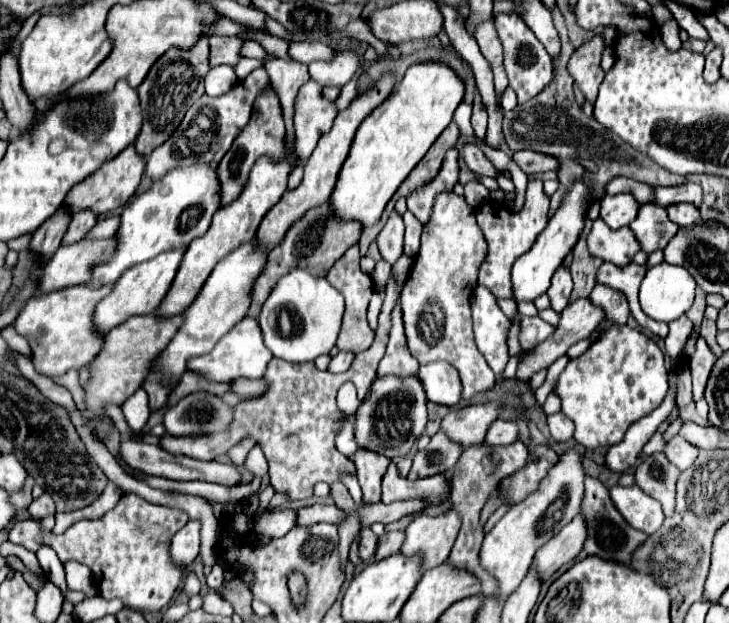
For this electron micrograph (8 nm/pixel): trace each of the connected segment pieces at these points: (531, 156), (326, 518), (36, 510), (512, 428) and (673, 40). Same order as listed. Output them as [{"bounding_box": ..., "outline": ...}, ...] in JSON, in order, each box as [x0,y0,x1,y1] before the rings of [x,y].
[{"bounding_box":[512,149,560,175],"outline":[[[530,149],[516,151],[512,155],[512,159],[520,165],[520,169],[526,175],[534,175],[534,173],[542,173],[542,171],[556,171],[560,165],[560,161],[556,161],[556,157],[548,157],[546,153],[536,153]]]},{"bounding_box":[296,505,344,525],"outline":[[[310,505],[298,509],[298,523],[296,525],[314,525],[314,523],[334,523],[340,525],[344,521],[344,509],[336,505]]]},{"bounding_box":[28,493,56,519],"outline":[[[44,493],[42,497],[38,497],[38,499],[34,499],[34,501],[30,503],[28,511],[30,511],[30,515],[32,515],[34,519],[42,519],[42,517],[48,517],[48,515],[54,515],[54,513],[56,513],[56,511],[54,511],[54,501],[52,501],[52,497],[48,497],[46,493]]]},{"bounding_box":[484,419,518,445],"outline":[[[496,419],[490,425],[484,443],[488,443],[488,445],[508,445],[508,443],[512,443],[516,439],[518,439],[518,427],[516,427],[516,423]]]},{"bounding_box":[660,21,682,51],"outline":[[[666,21],[662,27],[660,27],[660,33],[662,33],[662,41],[664,45],[670,49],[670,51],[678,51],[682,47],[682,41],[678,37],[678,23],[676,21]]]}]

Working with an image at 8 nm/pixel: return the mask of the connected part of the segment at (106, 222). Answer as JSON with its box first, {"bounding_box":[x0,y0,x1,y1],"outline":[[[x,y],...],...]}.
{"bounding_box":[82,215,118,241],"outline":[[[110,215],[110,217],[104,217],[100,219],[86,235],[82,241],[86,241],[88,237],[96,237],[96,239],[106,239],[110,235],[114,235],[118,229],[118,215]]]}

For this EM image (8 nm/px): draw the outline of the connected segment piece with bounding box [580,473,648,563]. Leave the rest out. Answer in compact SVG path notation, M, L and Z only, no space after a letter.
M588 473L584 475L584 499L580 505L580 515L584 517L588 527L588 537L584 541L584 549L588 555L598 555L602 559L630 563L630 555L634 553L634 549L648 539L648 535L640 533L638 529L632 529L632 525L624 521L624 517L612 505L608 489L596 477Z

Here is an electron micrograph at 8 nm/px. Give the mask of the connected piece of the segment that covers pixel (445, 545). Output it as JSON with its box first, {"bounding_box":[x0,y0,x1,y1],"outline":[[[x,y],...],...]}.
{"bounding_box":[400,509,460,571],"outline":[[[454,509],[436,517],[418,515],[404,531],[406,537],[400,553],[410,557],[420,553],[420,557],[424,557],[424,571],[428,571],[448,559],[458,529],[460,517]]]}

